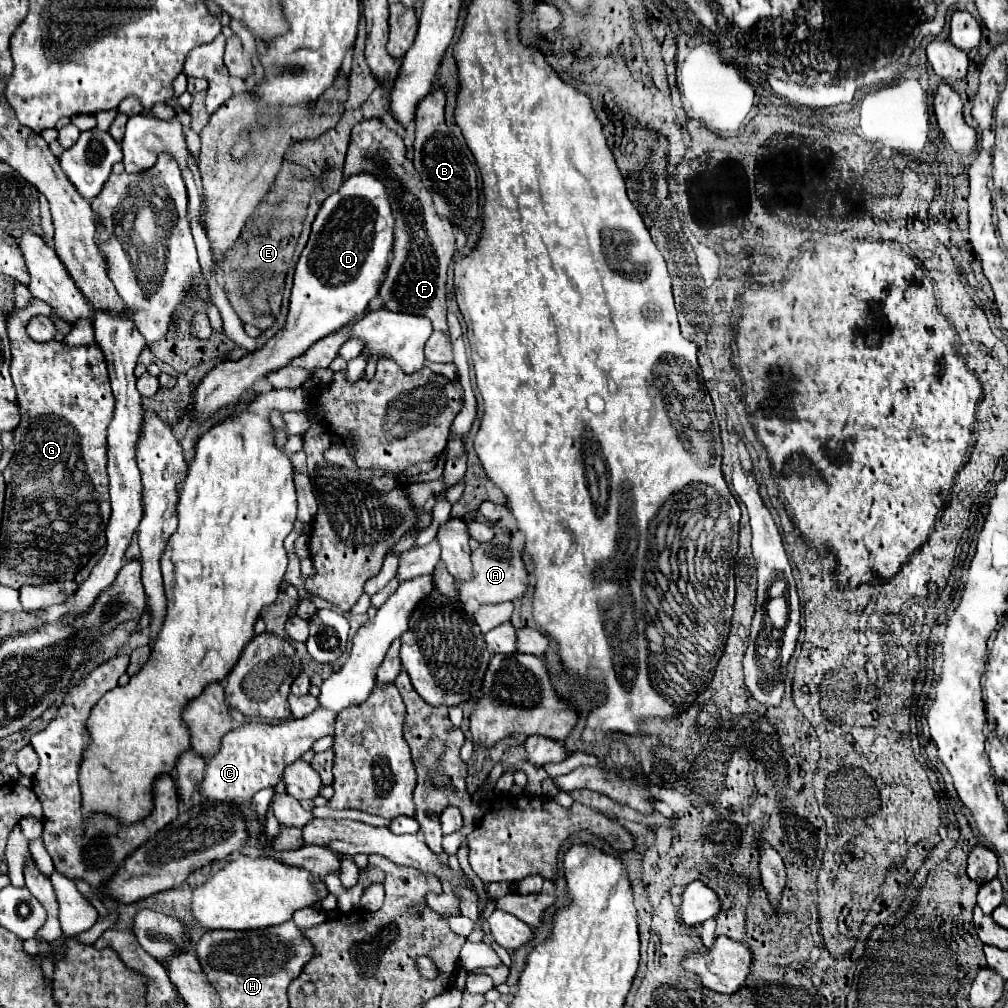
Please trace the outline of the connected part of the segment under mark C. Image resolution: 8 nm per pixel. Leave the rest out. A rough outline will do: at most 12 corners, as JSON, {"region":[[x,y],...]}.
{"region":[[314,710],[230,730],[206,762],[212,802],[276,788],[286,764],[332,734]]}

